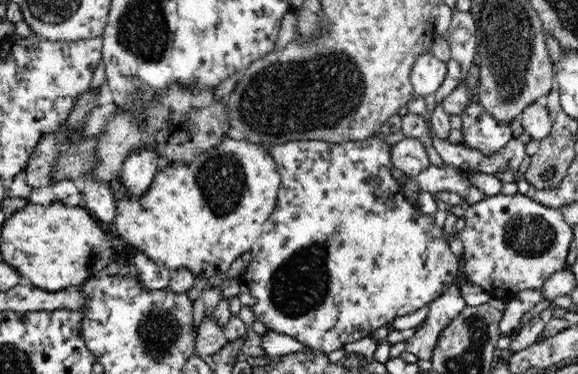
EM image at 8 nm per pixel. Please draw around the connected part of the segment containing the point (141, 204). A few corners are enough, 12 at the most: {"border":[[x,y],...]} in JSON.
{"border":[[226,136],[110,187],[113,230],[152,261],[209,279],[251,251],[281,176]]}

